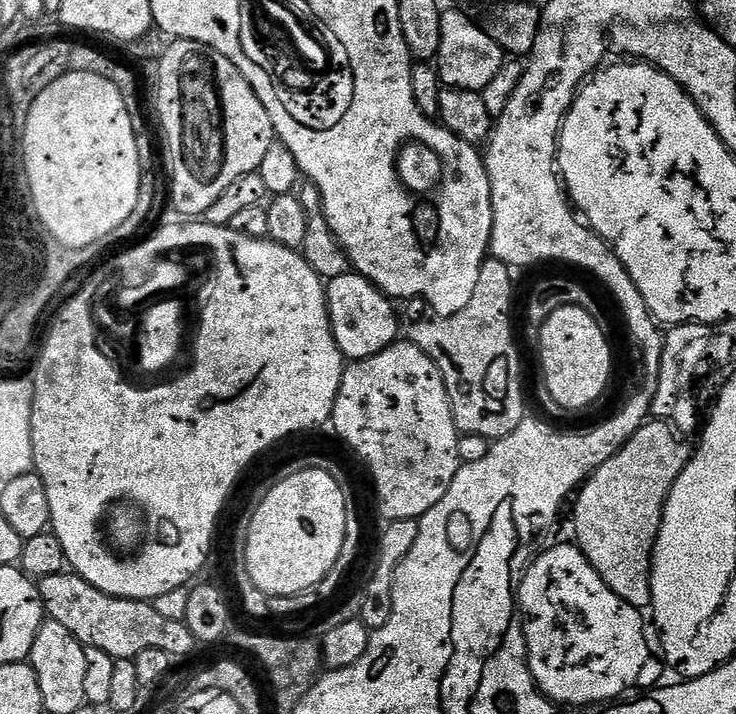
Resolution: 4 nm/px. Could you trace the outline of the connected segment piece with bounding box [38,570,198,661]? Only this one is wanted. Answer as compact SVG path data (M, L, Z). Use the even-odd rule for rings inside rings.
M65 570L42 578L38 581L38 587L47 619L62 622L62 626L66 626L66 630L70 630L70 634L74 634L74 638L78 638L78 642L85 648L102 650L102 654L110 654L115 661L135 660L138 654L142 654L142 650L166 650L166 654L170 654L173 658L180 658L180 656L190 655L195 648L198 648L194 634L187 628L184 621L158 614L158 610L154 610L154 606L149 601L127 600L106 594L90 586L90 582L86 582L71 571Z

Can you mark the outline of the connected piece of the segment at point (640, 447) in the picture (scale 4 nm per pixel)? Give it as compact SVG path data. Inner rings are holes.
M649 419L614 458L596 468L575 497L575 543L598 570L602 582L635 608L644 610L652 603L652 551L670 490L686 470L693 451L689 437L672 423Z

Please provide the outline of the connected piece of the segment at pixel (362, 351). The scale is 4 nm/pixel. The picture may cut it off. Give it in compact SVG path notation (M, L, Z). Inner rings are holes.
M349 270L327 281L326 291L332 333L341 354L349 361L365 360L397 343L399 336L396 335L400 332L400 320L396 317L397 305L366 277L355 270Z

